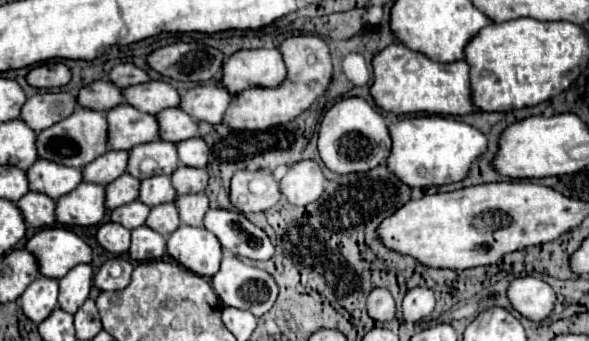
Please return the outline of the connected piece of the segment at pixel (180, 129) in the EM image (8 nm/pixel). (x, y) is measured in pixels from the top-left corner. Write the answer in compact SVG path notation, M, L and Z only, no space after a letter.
M162 109L162 113L156 113L154 117L158 117L158 133L162 141L178 143L198 135L198 121L182 109Z

